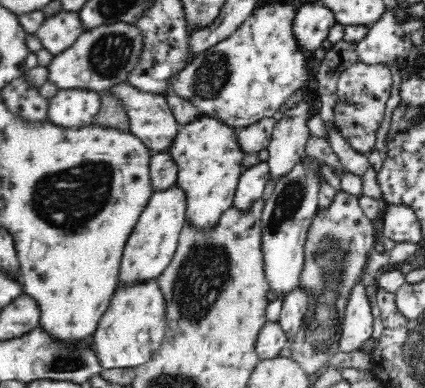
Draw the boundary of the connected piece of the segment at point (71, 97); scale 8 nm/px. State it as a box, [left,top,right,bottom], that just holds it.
[49,88,101,127]

